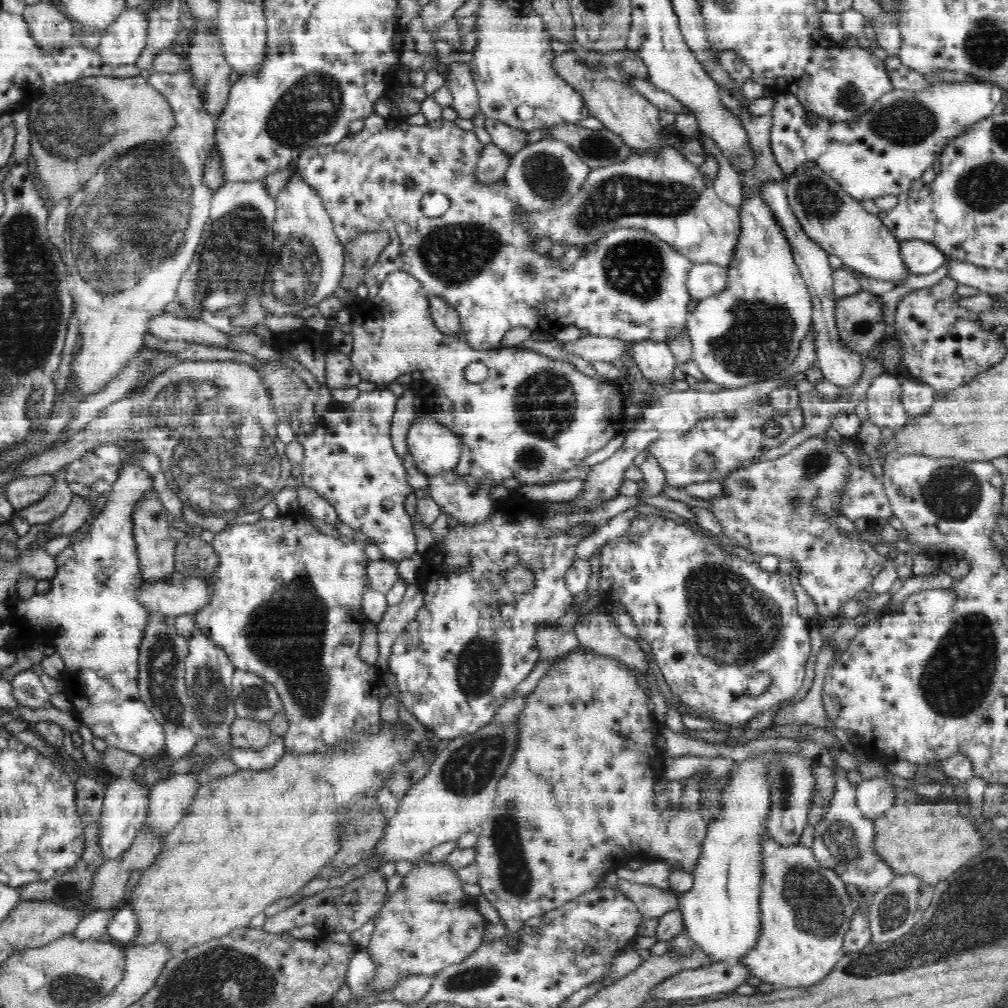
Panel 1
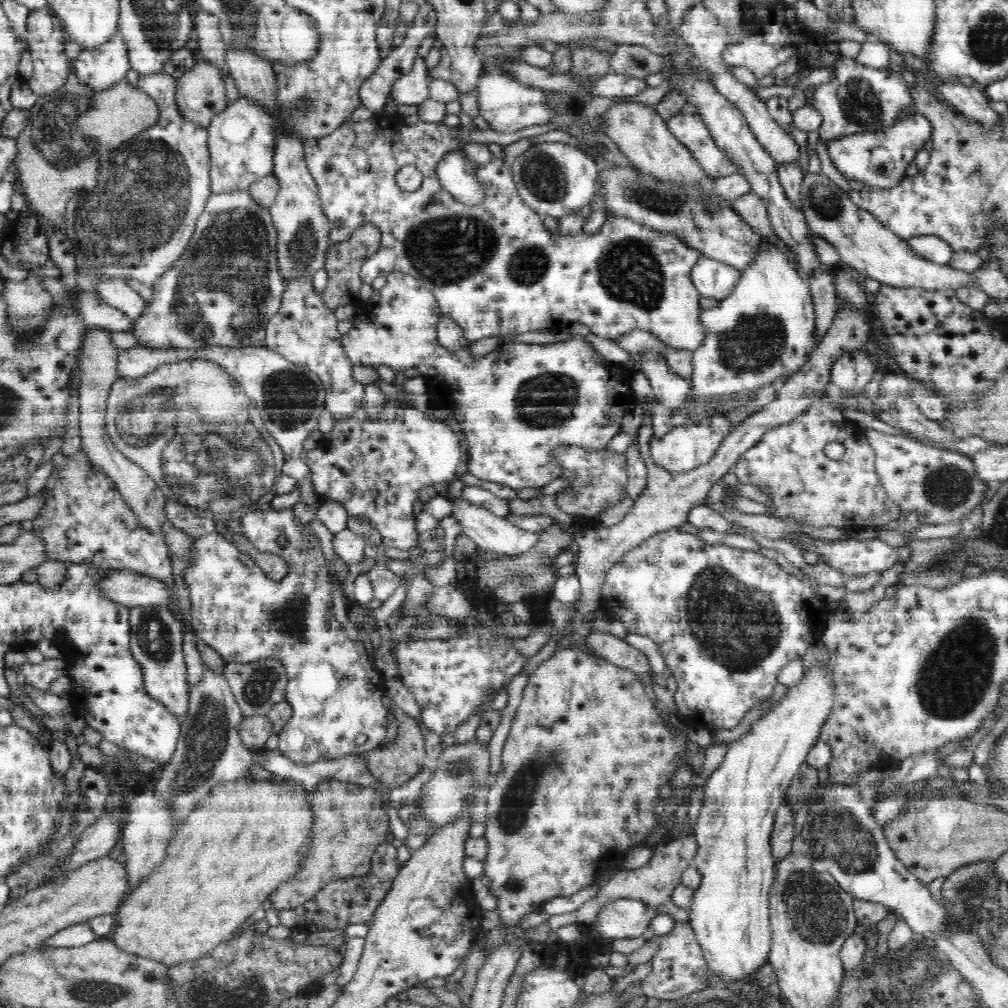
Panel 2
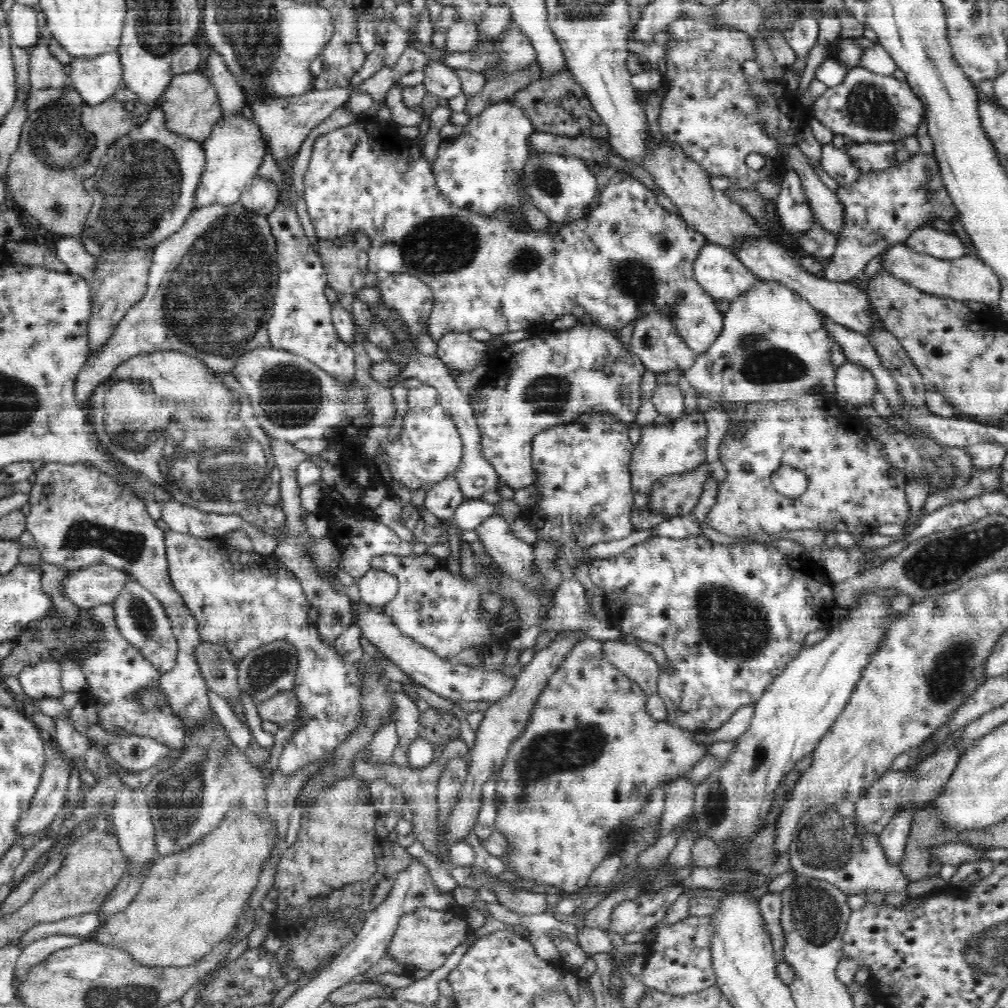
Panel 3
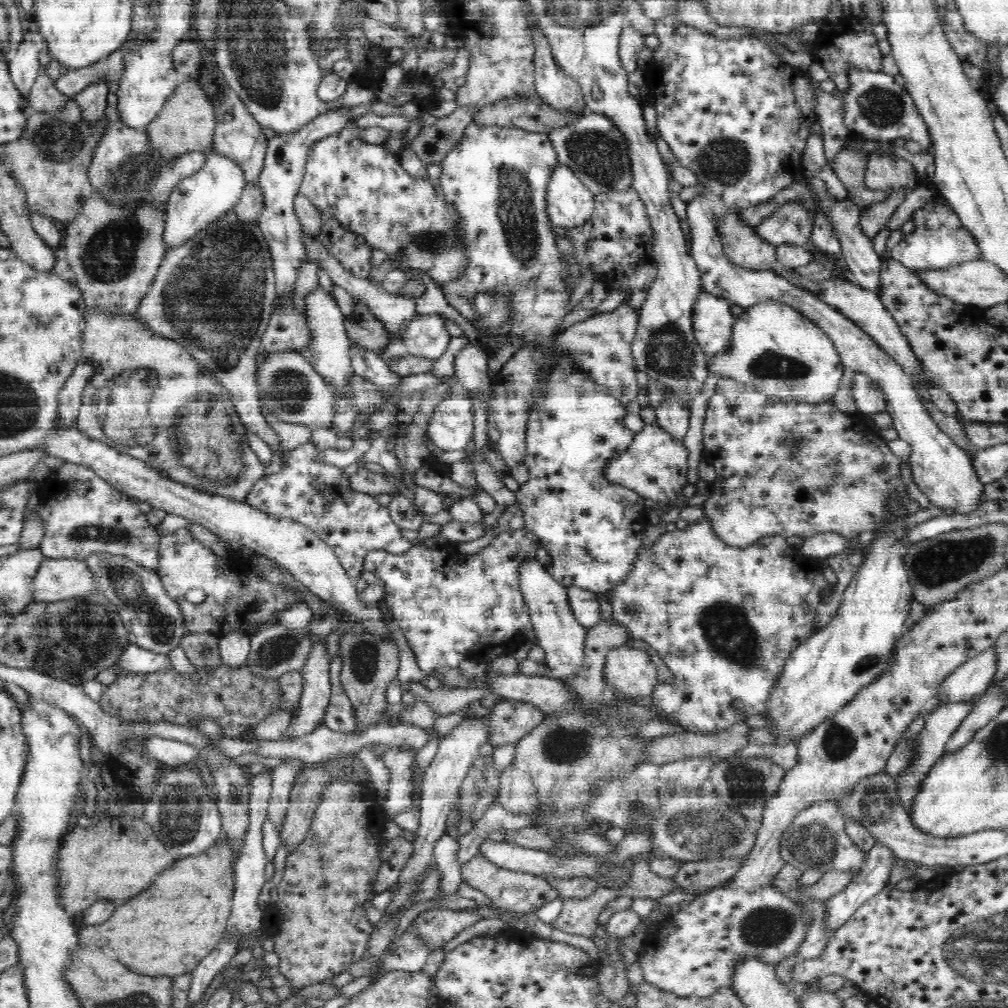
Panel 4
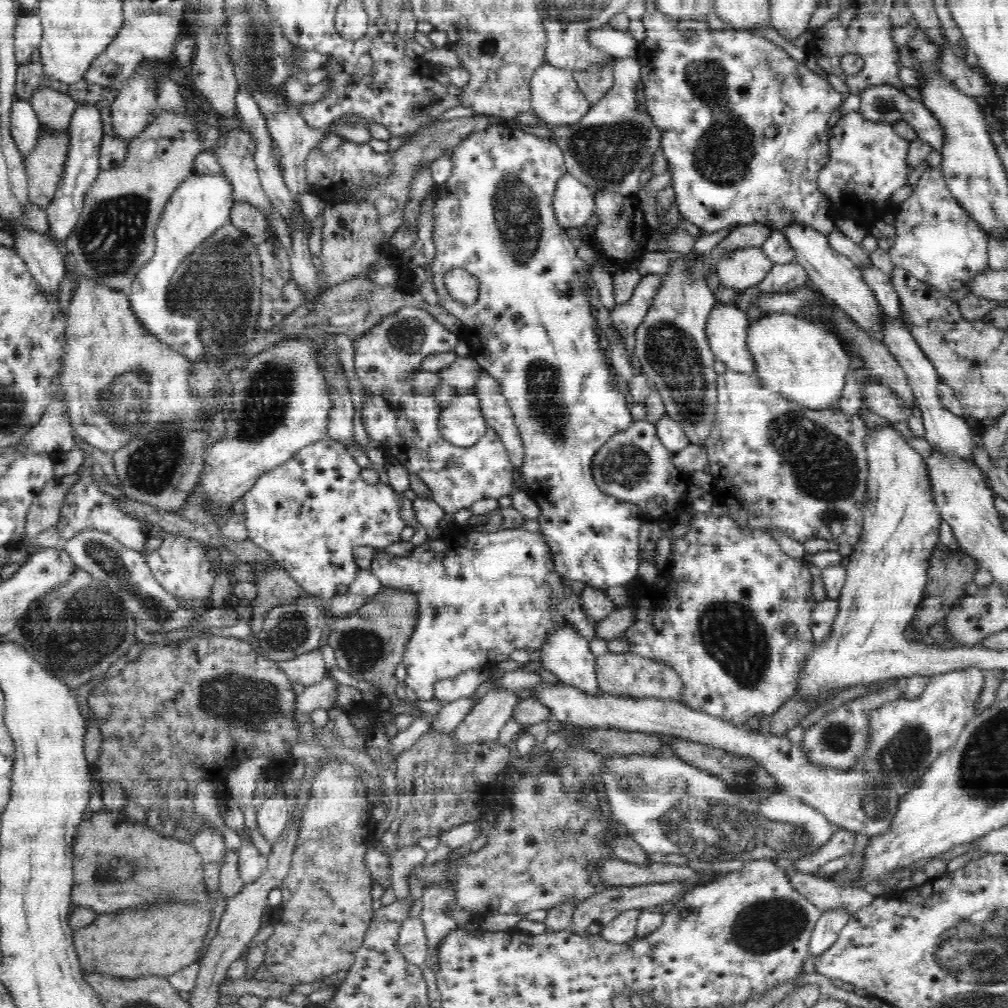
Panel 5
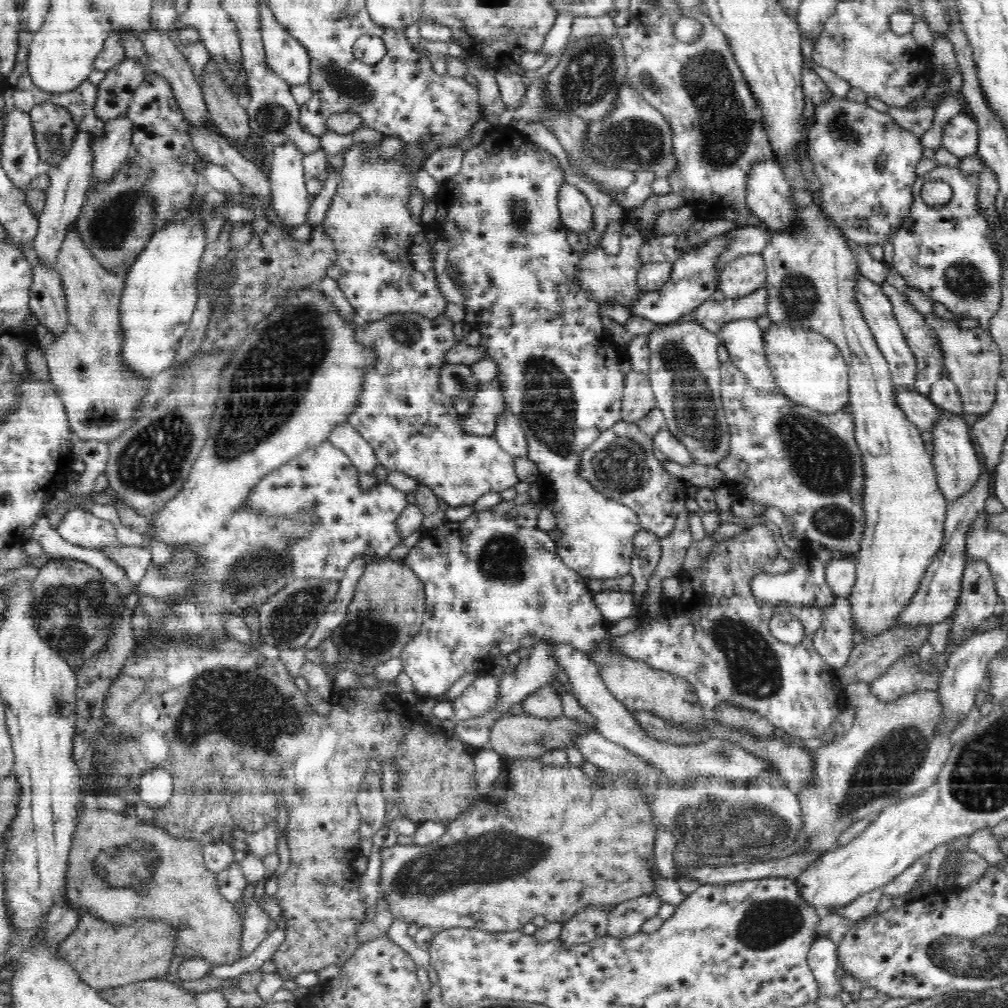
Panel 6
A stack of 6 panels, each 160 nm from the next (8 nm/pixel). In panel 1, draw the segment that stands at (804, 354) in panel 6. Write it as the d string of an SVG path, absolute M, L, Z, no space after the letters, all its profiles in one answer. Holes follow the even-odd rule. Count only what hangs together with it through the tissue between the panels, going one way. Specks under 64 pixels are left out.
M748 194L748 202L742 206L739 217L741 228L736 253L728 266L728 284L720 294L698 301L694 311L689 313L687 323L694 362L708 380L726 389L759 383L788 370L812 326L812 301L807 284L795 264L787 234L767 200L758 194Z

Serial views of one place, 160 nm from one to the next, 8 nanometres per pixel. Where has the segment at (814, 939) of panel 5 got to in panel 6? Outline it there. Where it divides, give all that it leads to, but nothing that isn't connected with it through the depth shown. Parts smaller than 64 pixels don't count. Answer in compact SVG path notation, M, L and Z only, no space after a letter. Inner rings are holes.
M830 936L815 938L808 954L808 964L819 986L820 996L842 995L842 985L836 976L836 942ZM839 994L839 995L838 995Z

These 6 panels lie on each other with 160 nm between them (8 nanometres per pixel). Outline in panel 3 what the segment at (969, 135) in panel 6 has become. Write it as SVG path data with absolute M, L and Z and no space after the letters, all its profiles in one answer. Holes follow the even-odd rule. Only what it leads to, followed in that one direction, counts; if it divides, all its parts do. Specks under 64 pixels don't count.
M862 66L846 72L844 80L836 86L828 87L822 95L816 98L810 108L812 117L827 126L834 135L842 134L850 142L856 143L883 141L890 138L899 139L900 135L915 136L924 113L919 98L912 92L912 88L906 81L898 80L892 75L876 74Z

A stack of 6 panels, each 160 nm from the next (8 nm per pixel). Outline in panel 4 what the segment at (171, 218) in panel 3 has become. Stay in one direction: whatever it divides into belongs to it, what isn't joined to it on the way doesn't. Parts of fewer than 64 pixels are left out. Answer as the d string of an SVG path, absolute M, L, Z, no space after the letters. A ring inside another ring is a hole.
M117 85L109 87L108 102L106 102L106 126L108 130L99 140L98 147L88 168L88 180L94 192L100 195L108 204L124 207L125 211L134 212L142 204L158 209L162 215L168 212L167 204L172 194L182 185L182 180L190 178L198 172L205 163L206 154L190 150L175 159L166 159L159 152L151 150L148 132L143 129L133 129L126 126L118 114Z

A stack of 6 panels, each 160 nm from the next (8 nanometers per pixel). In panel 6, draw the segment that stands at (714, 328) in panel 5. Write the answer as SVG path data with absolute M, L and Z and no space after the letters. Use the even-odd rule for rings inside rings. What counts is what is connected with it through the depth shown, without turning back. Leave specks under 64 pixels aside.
M740 318L726 322L718 330L720 344L725 344L729 353L729 362L746 375L752 387L772 393L783 392L773 382L772 371L765 362L762 330L756 320Z

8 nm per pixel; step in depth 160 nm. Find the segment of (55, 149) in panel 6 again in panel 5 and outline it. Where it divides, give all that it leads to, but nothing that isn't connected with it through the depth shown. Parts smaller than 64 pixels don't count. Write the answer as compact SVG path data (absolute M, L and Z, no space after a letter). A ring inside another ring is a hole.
M36 88L30 102L42 129L52 131L61 131L68 127L77 108L77 102L71 96L52 88Z

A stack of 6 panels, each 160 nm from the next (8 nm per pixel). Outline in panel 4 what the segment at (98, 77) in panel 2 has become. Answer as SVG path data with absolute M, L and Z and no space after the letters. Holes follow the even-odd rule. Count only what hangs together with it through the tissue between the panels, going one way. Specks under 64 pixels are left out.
M98 78L96 82L92 82L82 92L72 96L76 104L82 108L82 113L86 121L95 121L105 116L104 112L106 112L109 87L103 78Z

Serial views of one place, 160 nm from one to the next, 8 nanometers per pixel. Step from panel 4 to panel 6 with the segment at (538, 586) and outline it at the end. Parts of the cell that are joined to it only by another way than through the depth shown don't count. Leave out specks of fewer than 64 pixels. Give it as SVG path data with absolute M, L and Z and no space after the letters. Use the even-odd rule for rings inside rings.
M556 643L554 657L562 669L562 677L571 683L574 697L596 719L596 730L600 735L615 744L621 745L636 756L648 759L652 764L658 764L660 769L674 781L679 783L684 776L724 776L730 780L746 780L756 778L762 772L771 772L775 778L774 769L770 763L756 755L747 752L740 746L735 746L726 740L706 738L702 744L686 744L686 746L670 745L669 743L654 739L644 731L634 719L633 712L626 709L608 690L600 677L598 667L592 663L587 654L578 650L571 644Z

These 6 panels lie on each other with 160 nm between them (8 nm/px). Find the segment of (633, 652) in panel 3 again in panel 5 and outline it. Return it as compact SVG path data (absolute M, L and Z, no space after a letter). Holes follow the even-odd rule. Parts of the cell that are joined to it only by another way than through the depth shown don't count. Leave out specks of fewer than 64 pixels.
M606 651L596 657L597 684L604 694L622 695L634 699L654 698L680 702L683 684L677 673L662 661L640 656L638 653Z

